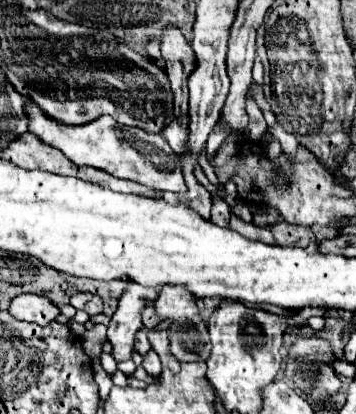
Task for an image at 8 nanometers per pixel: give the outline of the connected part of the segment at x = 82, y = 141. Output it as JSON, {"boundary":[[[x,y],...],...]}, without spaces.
{"boundary":[[[25,98],[25,110],[29,116],[29,132],[39,136],[49,146],[55,146],[75,164],[85,164],[99,168],[115,178],[125,178],[149,186],[153,190],[169,192],[187,192],[181,160],[171,150],[167,140],[161,134],[147,134],[141,128],[129,128],[119,122],[113,122],[111,116],[101,116],[85,126],[61,126],[59,122],[47,118],[29,98]]]}

